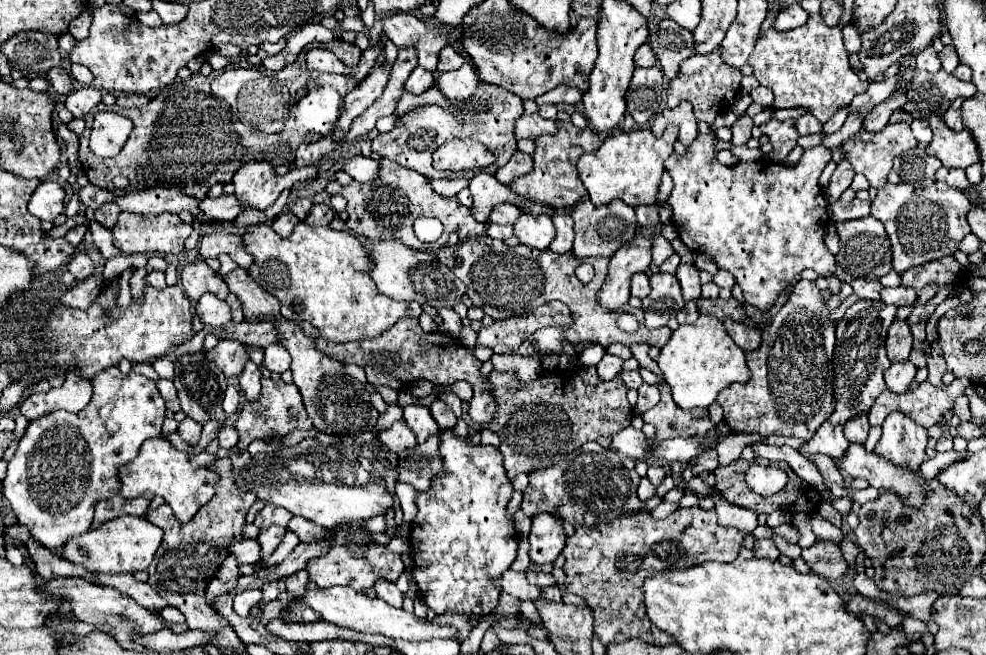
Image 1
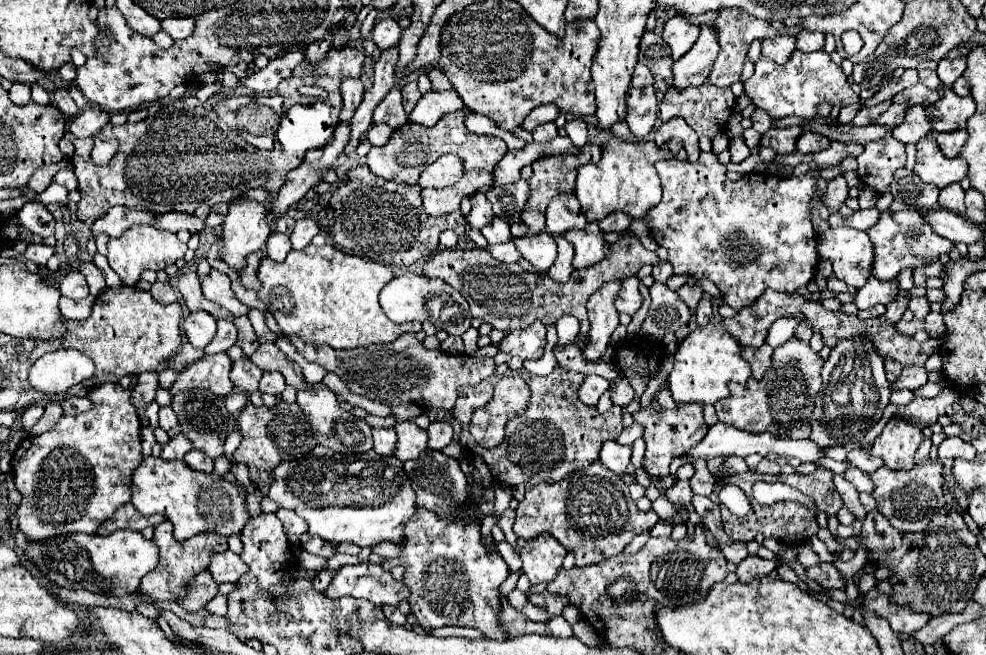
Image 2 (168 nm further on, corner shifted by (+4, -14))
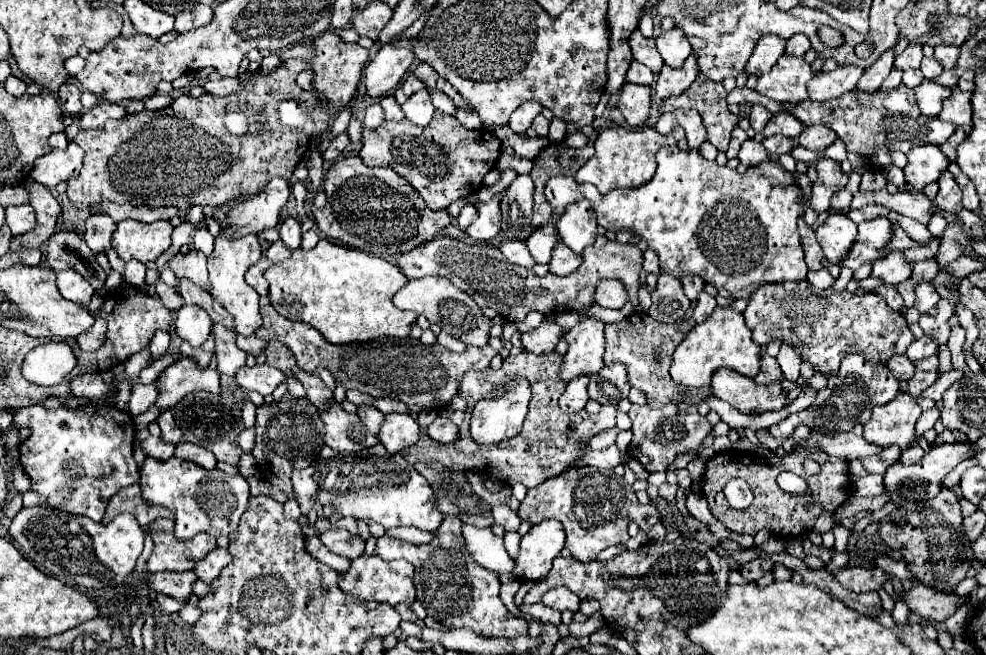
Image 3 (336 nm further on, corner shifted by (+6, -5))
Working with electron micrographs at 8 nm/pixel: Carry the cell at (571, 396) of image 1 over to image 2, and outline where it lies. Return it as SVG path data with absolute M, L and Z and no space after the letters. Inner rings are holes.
M557 367L547 377L529 377L529 373L523 369L519 371L519 375L531 387L529 407L509 419L503 443L493 449L477 449L497 483L509 487L525 485L525 489L537 485L539 479L545 483L557 483L569 473L597 461L601 445L621 435L621 407L613 407L611 411L601 415L595 407L579 401L577 391L585 379L581 373L571 373Z

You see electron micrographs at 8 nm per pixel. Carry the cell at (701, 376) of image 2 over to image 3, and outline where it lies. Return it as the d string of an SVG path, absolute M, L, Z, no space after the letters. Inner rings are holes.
M717 306L713 314L703 322L697 324L685 340L673 352L671 364L671 378L683 386L709 386L711 376L717 368L731 368L747 378L755 378L761 366L761 346L753 342L751 330L747 328L743 314L733 310L731 306Z

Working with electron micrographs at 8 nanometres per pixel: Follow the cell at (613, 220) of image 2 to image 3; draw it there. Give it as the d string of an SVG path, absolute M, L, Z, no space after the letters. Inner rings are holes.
M663 146L657 154L657 172L641 188L619 188L601 196L591 184L577 184L573 176L553 176L545 186L547 202L553 208L553 218L559 218L567 204L575 204L583 198L591 200L605 230L633 230L647 240L649 248L659 256L659 266L665 274L683 278L687 274L701 276L715 288L725 288L733 298L749 298L759 286L769 282L801 282L807 274L803 260L803 246L797 230L801 214L801 190L791 172L779 162L765 160L739 174L733 168L717 166L701 156L699 150L679 150L677 146Z

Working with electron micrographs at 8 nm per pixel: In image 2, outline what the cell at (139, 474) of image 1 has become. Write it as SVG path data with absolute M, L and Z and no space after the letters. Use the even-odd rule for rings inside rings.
M145 457L133 471L131 503L145 515L163 513L175 527L175 539L187 541L203 531L217 531L219 535L235 535L249 519L247 503L239 497L237 487L223 477L205 475L191 469L185 461L165 461Z

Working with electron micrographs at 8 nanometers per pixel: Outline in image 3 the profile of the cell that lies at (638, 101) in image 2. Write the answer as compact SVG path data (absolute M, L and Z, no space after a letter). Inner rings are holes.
M625 82L617 106L629 126L643 126L651 108L651 86L635 86L631 82Z

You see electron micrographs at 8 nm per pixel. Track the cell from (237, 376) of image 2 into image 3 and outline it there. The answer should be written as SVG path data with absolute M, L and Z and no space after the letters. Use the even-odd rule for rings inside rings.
M213 324L211 334L215 336L213 354L217 358L217 370L227 376L235 376L235 370L245 366L245 352L235 346L235 334L223 324Z

